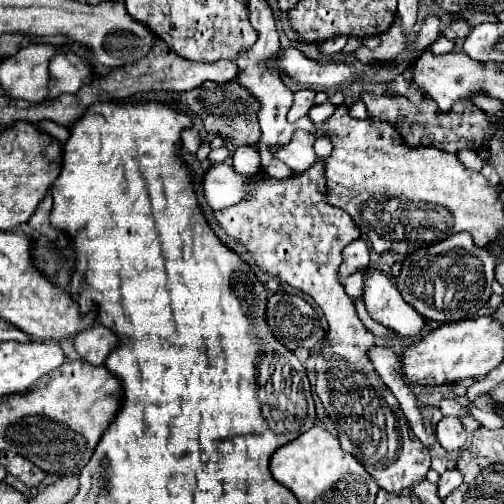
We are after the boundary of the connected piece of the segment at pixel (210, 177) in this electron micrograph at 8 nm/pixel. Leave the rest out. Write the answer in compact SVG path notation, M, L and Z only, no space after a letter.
M213 164L203 176L203 192L205 200L213 210L223 210L231 204L237 204L245 194L245 182L251 178L243 178L233 172L229 164Z

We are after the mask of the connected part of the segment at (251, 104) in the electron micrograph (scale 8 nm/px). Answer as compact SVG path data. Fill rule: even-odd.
M235 80L225 84L203 82L199 88L185 92L179 102L187 114L195 114L203 122L207 132L227 138L233 146L253 146L253 148L259 146L261 138L261 130L257 126L259 102L257 98L253 98L253 94L249 94L249 90L239 86L239 82Z

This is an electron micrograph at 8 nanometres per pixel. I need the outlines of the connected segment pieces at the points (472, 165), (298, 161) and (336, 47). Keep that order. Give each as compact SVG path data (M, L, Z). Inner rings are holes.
M461 149L457 156L463 165L471 171L480 172L485 164L485 161L473 150Z
M297 130L287 146L273 146L271 154L273 158L285 162L293 170L293 174L303 174L319 160L313 150L313 142L315 134Z
M333 36L333 38L329 38L327 42L321 44L321 50L327 52L327 54L333 54L333 52L343 50L345 44L347 44L347 36Z

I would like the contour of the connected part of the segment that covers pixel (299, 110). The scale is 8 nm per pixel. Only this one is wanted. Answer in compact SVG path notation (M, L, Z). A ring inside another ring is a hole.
M303 88L303 90L295 92L295 102L293 102L293 106L291 106L291 110L287 114L288 122L294 123L299 118L307 116L307 112L315 106L315 94L317 92L311 90L311 88Z

